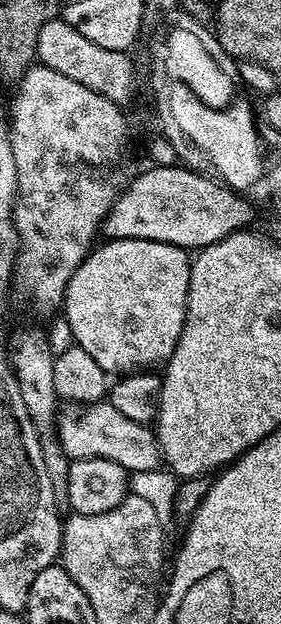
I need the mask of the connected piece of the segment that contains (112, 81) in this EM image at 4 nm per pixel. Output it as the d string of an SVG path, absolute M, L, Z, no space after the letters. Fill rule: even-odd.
M50 17L42 26L37 37L37 58L40 65L63 72L67 80L79 80L85 88L107 96L117 106L128 107L137 90L137 70L126 52L115 52L111 48L99 48L87 36L81 35L75 27L65 22L64 17Z

